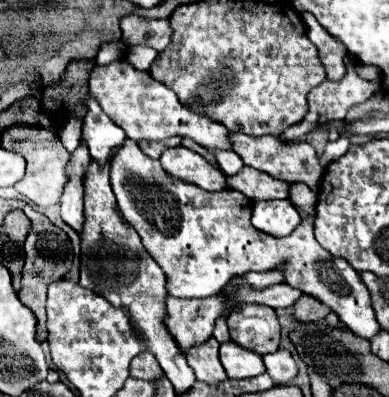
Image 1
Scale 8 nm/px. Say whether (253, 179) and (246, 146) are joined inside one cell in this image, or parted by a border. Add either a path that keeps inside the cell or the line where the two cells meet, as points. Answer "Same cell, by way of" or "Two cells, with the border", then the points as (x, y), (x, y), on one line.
Two cells, with the border (245, 165), (266, 172), (272, 178), (277, 178), (290, 184)

